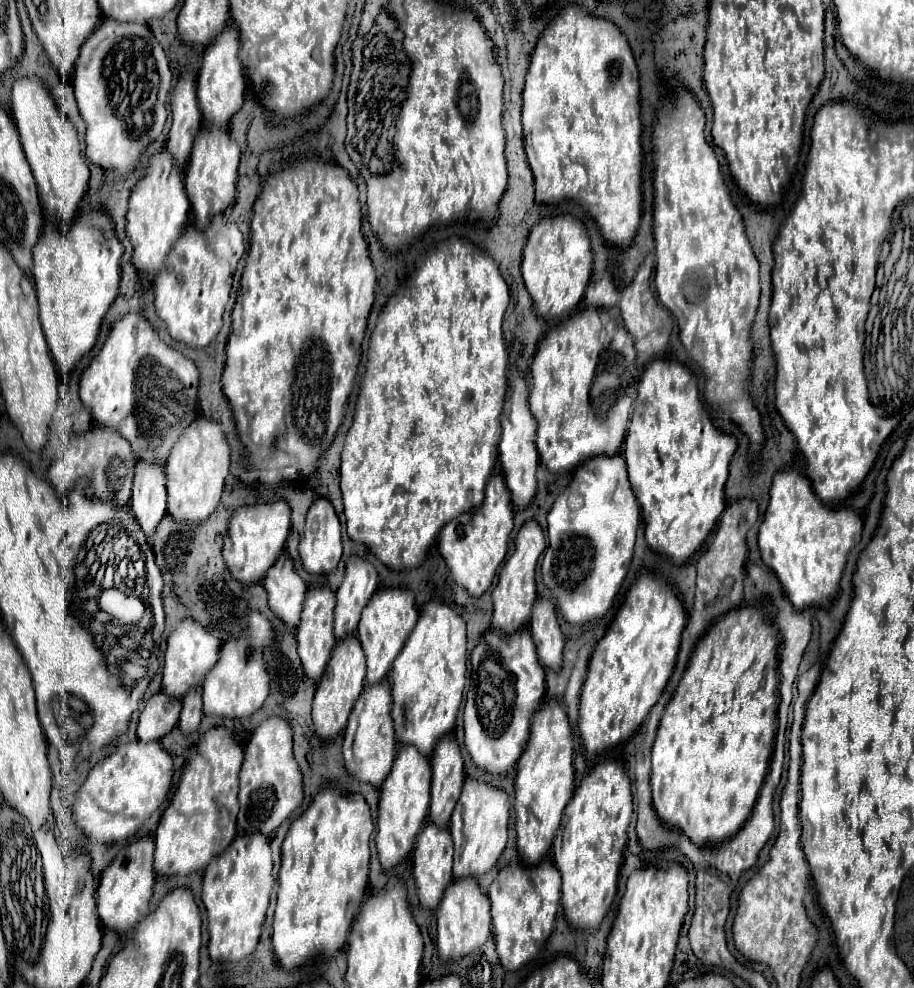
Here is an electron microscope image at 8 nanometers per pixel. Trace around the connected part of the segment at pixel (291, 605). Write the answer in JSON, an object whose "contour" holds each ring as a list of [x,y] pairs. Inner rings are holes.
{"contour":[[[282,553],[264,577],[264,589],[268,593],[268,607],[288,627],[296,629],[300,623],[306,585],[294,571],[294,563],[288,553]]]}

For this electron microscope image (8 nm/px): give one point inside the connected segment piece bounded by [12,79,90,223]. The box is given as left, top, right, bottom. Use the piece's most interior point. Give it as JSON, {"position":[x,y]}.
{"position":[51,144]}

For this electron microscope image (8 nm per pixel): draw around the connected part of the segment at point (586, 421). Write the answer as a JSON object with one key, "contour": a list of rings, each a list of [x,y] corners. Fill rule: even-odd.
{"contour":[[[584,309],[572,319],[554,327],[538,343],[538,351],[530,365],[532,385],[530,385],[530,411],[538,423],[536,447],[540,461],[550,473],[560,473],[578,467],[580,463],[596,455],[616,455],[624,443],[628,421],[632,415],[632,405],[636,401],[636,349],[632,349],[632,339],[622,323],[620,311],[600,311]]]}

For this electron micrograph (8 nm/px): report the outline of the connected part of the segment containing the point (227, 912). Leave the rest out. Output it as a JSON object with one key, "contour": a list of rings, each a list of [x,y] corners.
{"contour":[[[264,835],[236,837],[232,847],[206,867],[202,901],[208,911],[208,953],[214,961],[242,961],[256,949],[270,905],[272,883],[270,843]]]}

